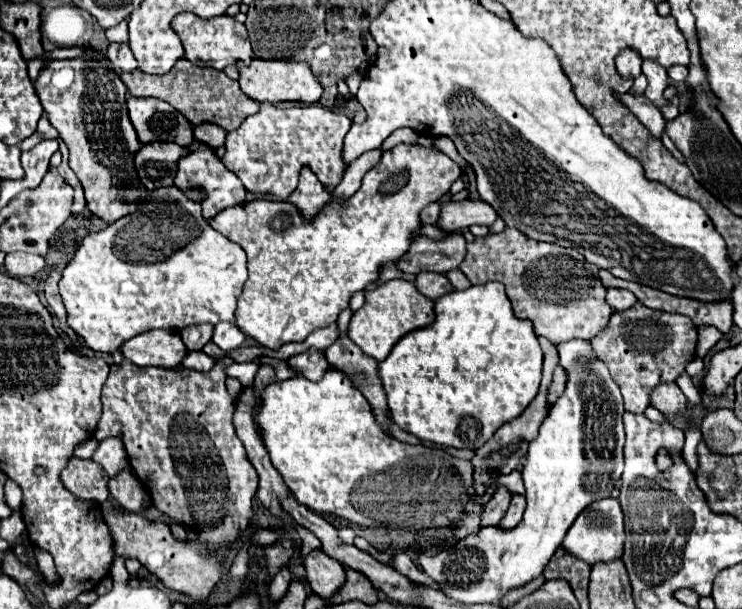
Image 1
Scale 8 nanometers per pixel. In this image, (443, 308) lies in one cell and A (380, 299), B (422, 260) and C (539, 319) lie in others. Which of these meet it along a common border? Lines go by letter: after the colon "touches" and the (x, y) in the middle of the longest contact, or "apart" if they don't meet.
A: touches (410, 332)
B: apart
C: touches (509, 302)

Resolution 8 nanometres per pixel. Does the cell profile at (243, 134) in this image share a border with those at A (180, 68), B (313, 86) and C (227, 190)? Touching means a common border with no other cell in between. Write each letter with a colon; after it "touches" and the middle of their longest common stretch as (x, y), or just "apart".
A: touches (243, 119)
B: touches (267, 102)
C: touches (234, 173)

